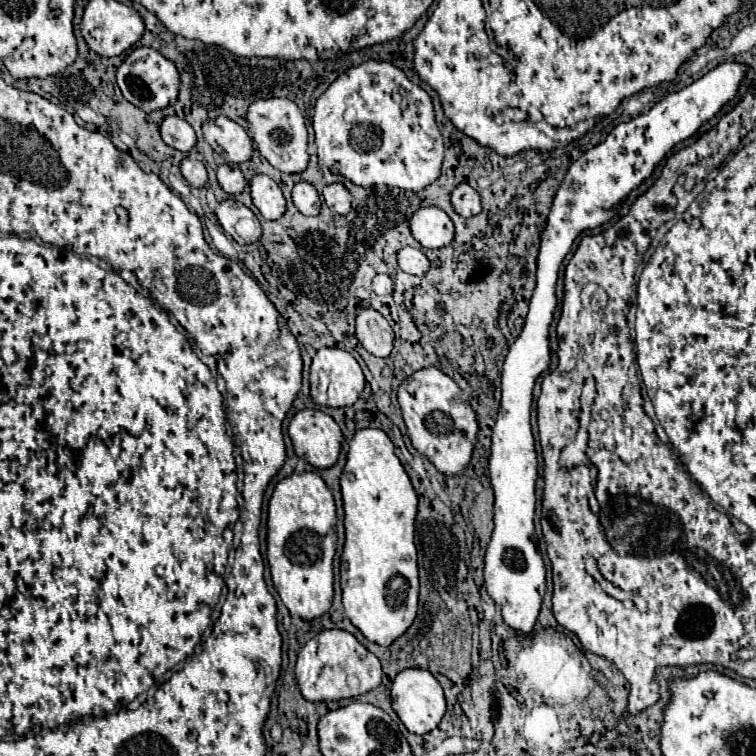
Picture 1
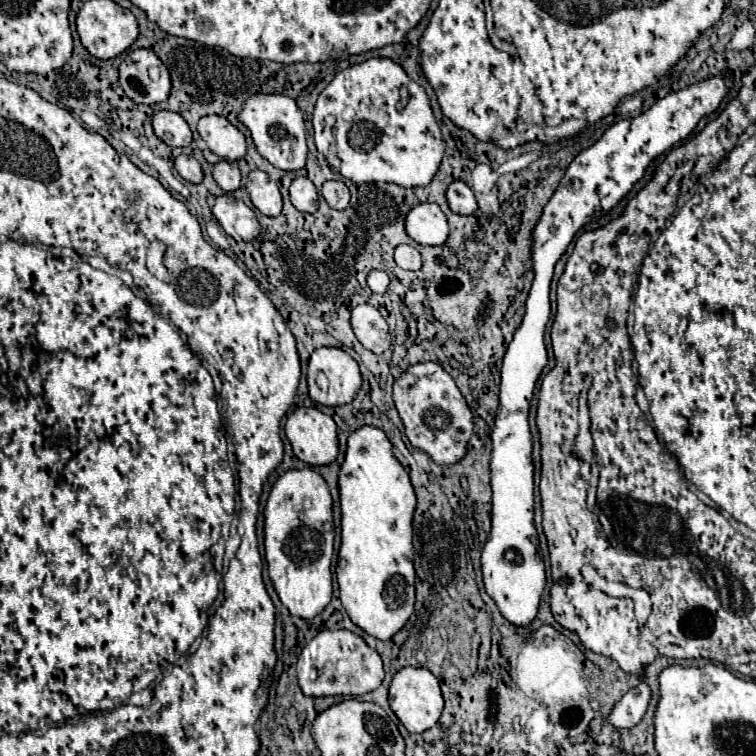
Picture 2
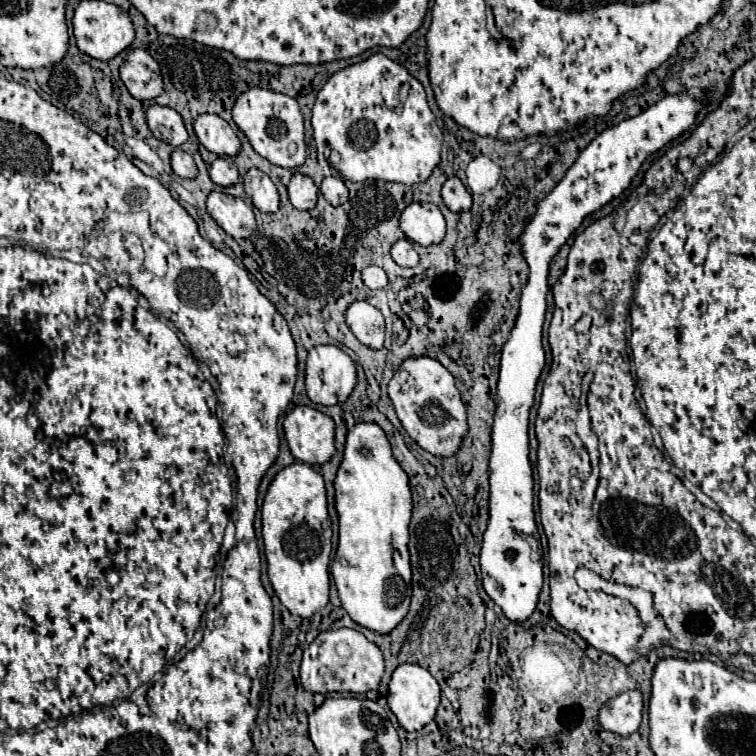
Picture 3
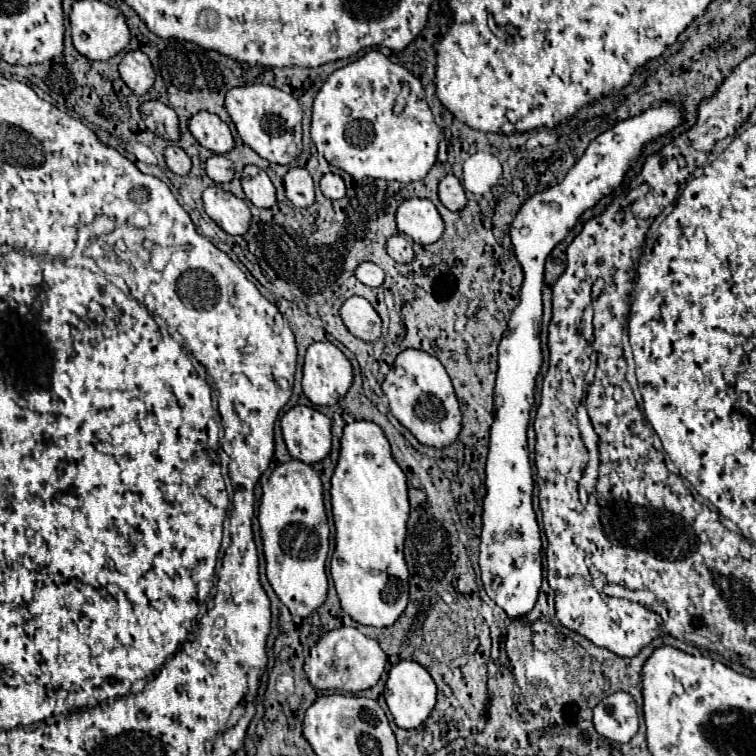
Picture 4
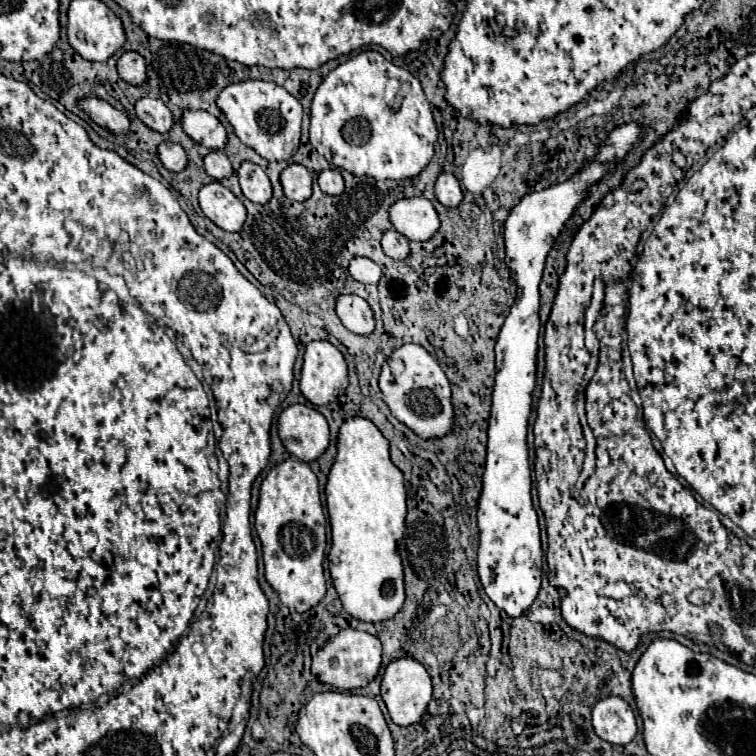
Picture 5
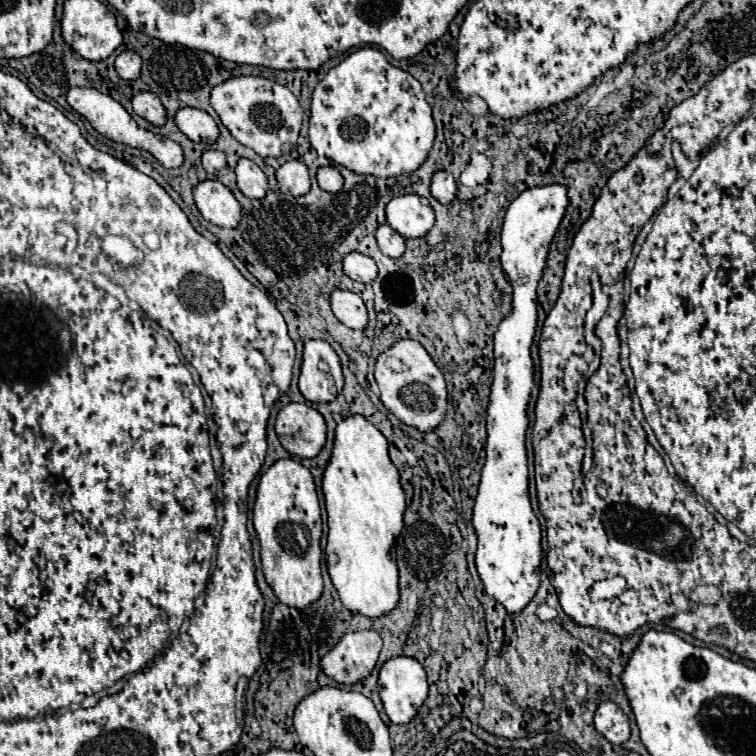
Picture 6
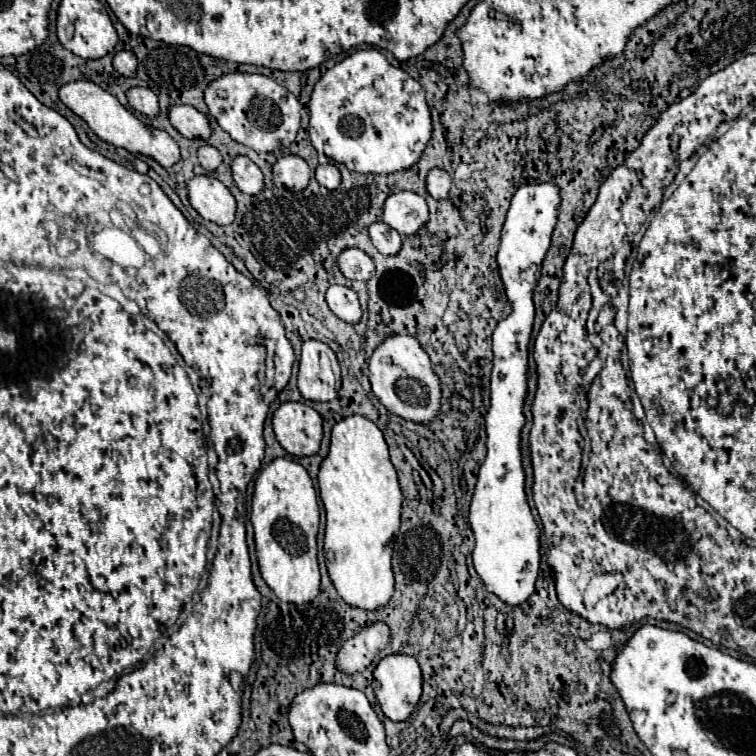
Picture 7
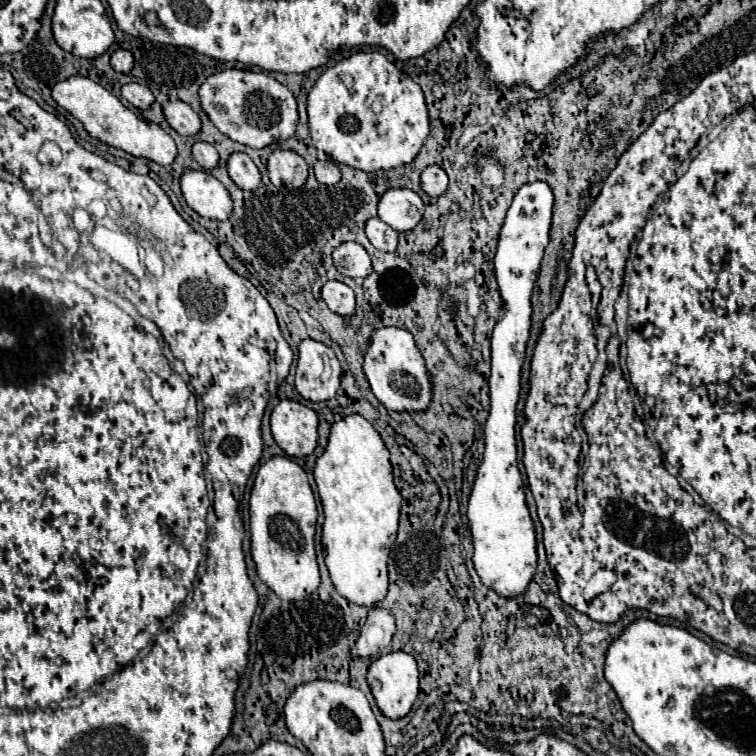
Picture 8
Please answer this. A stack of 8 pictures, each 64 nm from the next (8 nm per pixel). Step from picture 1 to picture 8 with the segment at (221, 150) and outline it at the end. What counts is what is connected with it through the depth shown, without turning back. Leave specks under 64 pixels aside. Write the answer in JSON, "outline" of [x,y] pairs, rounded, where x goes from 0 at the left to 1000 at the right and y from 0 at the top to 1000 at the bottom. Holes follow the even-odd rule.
{"outline":[[[238,132],[228,135],[217,135],[214,138],[214,146],[217,146],[217,153],[222,159],[222,164],[241,180],[259,180],[265,177],[265,169],[267,169],[267,161],[265,161],[265,153],[249,140],[249,138],[238,138]]]}

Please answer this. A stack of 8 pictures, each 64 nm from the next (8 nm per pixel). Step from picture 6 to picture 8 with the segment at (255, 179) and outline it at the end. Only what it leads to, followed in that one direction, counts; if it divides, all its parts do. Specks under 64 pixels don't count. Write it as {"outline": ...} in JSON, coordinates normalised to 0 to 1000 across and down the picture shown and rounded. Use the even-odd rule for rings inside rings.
{"outline":[[[310,201],[302,212],[302,230],[312,241],[315,249],[320,251],[339,251],[344,246],[344,225],[333,214],[333,209],[323,201]]]}

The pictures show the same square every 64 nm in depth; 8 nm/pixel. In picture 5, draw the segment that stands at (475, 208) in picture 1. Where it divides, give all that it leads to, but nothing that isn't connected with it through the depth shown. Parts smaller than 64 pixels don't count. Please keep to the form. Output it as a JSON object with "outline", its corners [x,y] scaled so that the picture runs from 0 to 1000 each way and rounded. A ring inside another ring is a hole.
{"outline":[[[582,230],[577,238],[577,262],[593,275],[603,275],[611,267],[611,246],[601,230]]]}

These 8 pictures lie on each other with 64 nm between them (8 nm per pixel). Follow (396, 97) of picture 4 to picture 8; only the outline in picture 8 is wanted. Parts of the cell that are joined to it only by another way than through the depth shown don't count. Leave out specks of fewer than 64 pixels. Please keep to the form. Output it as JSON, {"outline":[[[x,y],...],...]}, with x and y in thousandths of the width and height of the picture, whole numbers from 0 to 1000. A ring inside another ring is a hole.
{"outline":[[[471,69],[418,106],[407,124],[407,167],[421,198],[479,228],[542,217],[569,175],[558,116],[503,69]]]}

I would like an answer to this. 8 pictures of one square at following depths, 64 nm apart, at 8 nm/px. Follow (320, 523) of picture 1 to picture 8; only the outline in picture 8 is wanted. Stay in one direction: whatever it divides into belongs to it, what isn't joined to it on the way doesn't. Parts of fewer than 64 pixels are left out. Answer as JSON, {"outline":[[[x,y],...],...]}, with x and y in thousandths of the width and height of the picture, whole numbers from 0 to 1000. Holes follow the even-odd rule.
{"outline":[[[378,603],[352,608],[339,627],[331,653],[333,738],[344,767],[357,775],[370,794],[402,794],[423,775],[423,757],[415,730],[418,688],[418,661],[399,616]]]}

